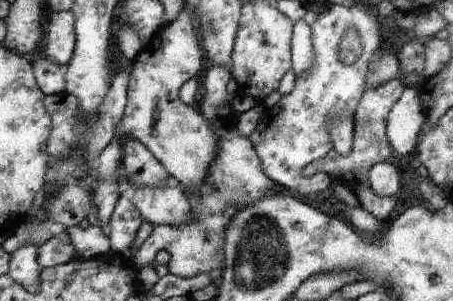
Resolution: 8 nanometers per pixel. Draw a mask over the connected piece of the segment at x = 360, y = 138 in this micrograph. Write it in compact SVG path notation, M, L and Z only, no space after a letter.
M401 77L391 79L386 83L381 83L375 88L365 88L365 92L359 101L358 107L353 113L353 148L350 155L338 156L335 161L328 157L319 159L307 165L306 173L312 175L316 172L328 173L332 179L347 181L352 189L356 192L360 205L371 213L376 219L384 222L396 205L396 201L392 198L381 198L377 196L367 182L367 171L380 162L391 161L394 151L391 148L387 138L387 117L394 104L403 94L405 85Z

